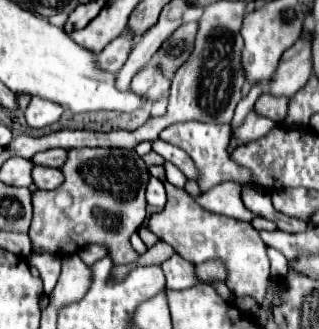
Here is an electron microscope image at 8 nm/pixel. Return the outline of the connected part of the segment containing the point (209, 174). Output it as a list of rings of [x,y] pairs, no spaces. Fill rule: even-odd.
[[[189,121],[189,123],[177,123],[165,128],[159,135],[165,142],[171,143],[187,151],[199,169],[197,183],[202,193],[224,181],[235,181],[239,185],[245,185],[251,181],[251,173],[231,161],[227,155],[227,145],[231,139],[231,125],[225,123],[201,123],[201,121]]]

